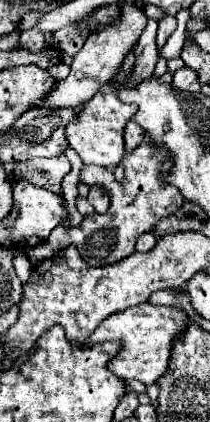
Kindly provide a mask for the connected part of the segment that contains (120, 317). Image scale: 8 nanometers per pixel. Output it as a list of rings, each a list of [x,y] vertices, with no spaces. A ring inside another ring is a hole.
[[[144,302],[108,316],[88,338],[88,346],[106,342],[106,340],[118,340],[122,348],[112,358],[112,362],[108,362],[108,370],[120,376],[122,380],[134,378],[144,384],[152,384],[158,380],[158,376],[166,372],[172,340],[176,340],[176,336],[180,336],[180,332],[186,328],[186,318],[188,316],[180,308],[170,308],[170,306],[158,308]]]

